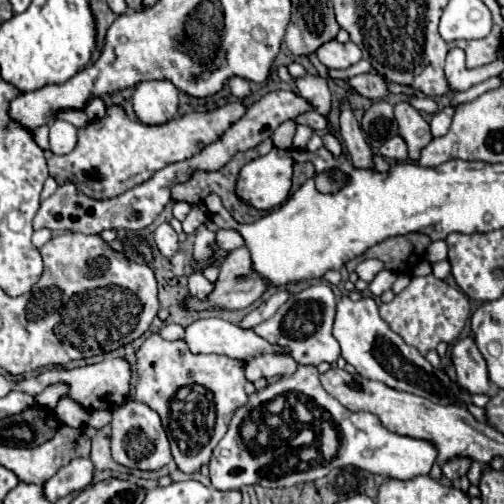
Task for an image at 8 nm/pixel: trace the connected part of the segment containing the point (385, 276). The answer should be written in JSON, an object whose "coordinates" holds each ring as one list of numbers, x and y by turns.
{"coordinates":[[382,270,382,272,374,278,374,282,370,282,370,290,372,290,372,294,380,296,384,290,390,290,392,284,394,284,394,280,396,280,396,274,394,274,394,272,390,272,390,270]]}

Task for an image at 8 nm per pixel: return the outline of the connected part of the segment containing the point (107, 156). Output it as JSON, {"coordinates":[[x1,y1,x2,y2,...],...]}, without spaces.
{"coordinates":[[232,102,212,112,192,112,186,116,176,116,162,126,148,126,142,122,132,122,126,118,120,106,112,106,102,120,94,120,86,128,78,130,78,144,70,154,56,156,44,152,44,156,50,168,50,176,58,184,70,180,84,188,82,194,96,200,106,200,146,182,152,174,170,162,180,162,198,154,204,146,218,140,244,112,246,108,240,102]]}

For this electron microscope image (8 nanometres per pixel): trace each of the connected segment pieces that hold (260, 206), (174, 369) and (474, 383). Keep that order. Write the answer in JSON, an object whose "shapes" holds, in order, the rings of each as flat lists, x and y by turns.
{"shapes":[[[272,148,266,156,248,162,238,176,236,194,250,202,256,210,270,210,280,206,290,192,292,152]],[[158,334,150,336,138,350,138,384,136,384,136,400,148,404,154,412,158,412,162,426,166,430,166,436,170,440,172,458,176,466,186,472,198,472,200,466,208,464,210,454,214,446,220,442,220,438,226,434,228,424,234,416,234,412,248,402,248,396,244,392,244,364,226,356,218,354,190,354,186,342,176,340,168,342,162,340]],[[472,338,458,340,452,348,452,362,458,374,458,384,462,392,468,394,488,394,492,390,486,362]]]}

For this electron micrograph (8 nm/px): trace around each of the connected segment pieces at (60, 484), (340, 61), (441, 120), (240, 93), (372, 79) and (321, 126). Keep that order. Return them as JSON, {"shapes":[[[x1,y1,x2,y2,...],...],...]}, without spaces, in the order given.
{"shapes":[[[74,458,70,464,60,468,42,488,44,498,50,502,56,502,58,498,64,498,72,492,80,492,86,486,90,486,94,474,94,466,90,458]],[[336,38,322,44,316,54,326,68,348,68,362,58,362,52,358,50,358,46,354,46,354,42,340,44]],[[446,106,444,110,438,110,432,120,430,120,430,130,432,130,432,136,438,138,438,136,444,136,448,132,448,122,452,122,452,116,454,116,456,108,454,106]],[[234,76,234,78,230,78,228,86,230,86,232,94,234,94,236,98,240,98,240,100,250,96,250,84,248,84,248,80,244,80,244,78,238,78,238,76]],[[360,74,360,76,354,76,352,80,348,80,348,84,358,94,362,94,364,98,370,98,370,100,382,100,382,98,386,98,390,94,386,80,382,76,378,76,378,74]],[[316,110,304,112,304,114,296,116,294,120,296,120,296,124,306,124,306,126,310,126,314,132,322,132,322,130,326,130,326,118,320,116]]]}

